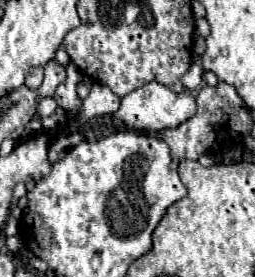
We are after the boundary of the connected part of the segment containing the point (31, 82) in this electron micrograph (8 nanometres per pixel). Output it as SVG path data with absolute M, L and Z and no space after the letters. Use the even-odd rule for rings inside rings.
M31 68L31 70L27 72L25 86L27 86L27 88L39 88L41 82L43 82L43 68Z

